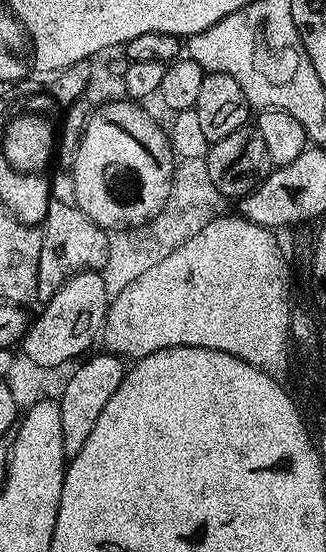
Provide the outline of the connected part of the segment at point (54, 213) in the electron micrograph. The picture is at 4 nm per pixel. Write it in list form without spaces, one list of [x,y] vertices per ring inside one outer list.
[[[58,199],[51,201],[41,228],[43,230],[41,263],[37,267],[35,296],[40,302],[45,303],[73,275],[102,270],[109,255],[109,233],[97,223],[93,223],[93,219],[89,219],[89,215],[81,212],[78,205],[74,203],[66,205]]]

